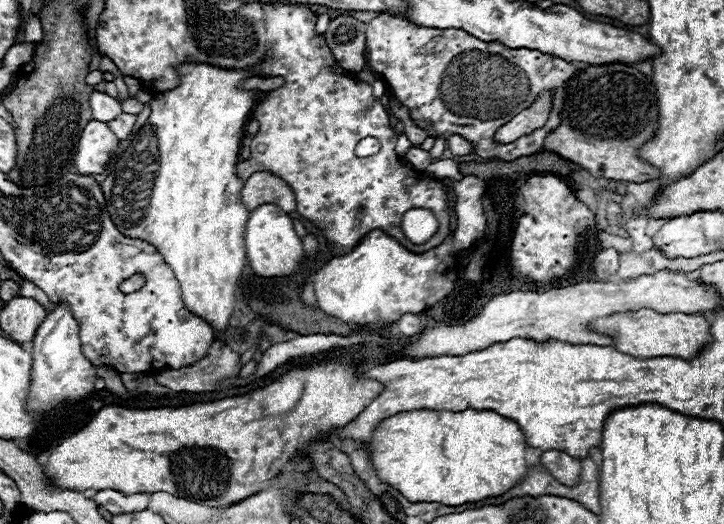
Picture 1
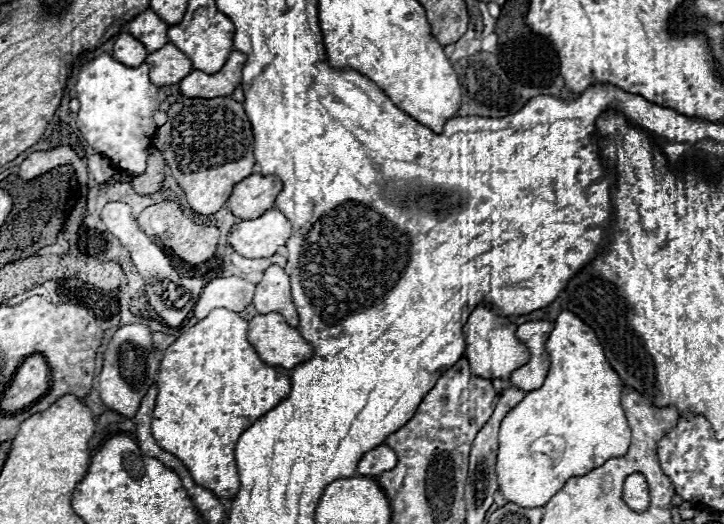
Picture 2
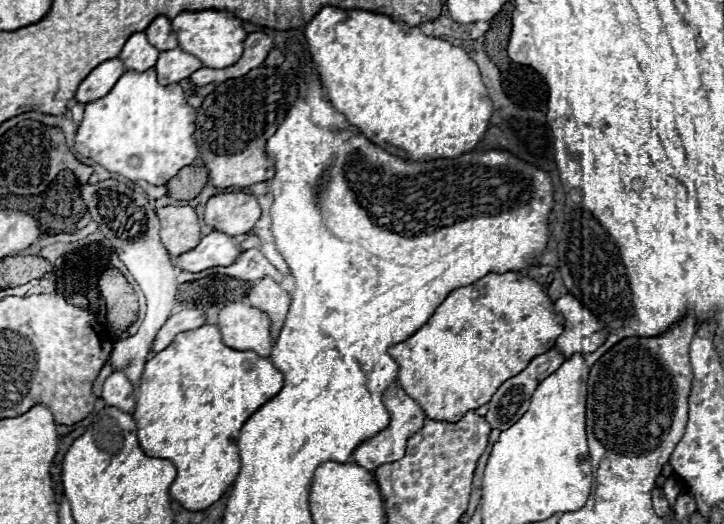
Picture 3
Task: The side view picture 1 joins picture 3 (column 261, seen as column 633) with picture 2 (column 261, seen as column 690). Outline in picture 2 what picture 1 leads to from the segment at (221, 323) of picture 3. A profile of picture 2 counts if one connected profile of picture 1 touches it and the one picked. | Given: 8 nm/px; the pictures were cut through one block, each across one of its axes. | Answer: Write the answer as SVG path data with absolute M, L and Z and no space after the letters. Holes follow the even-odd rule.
M270 312L270 314L258 314L248 322L248 340L260 354L260 358L270 366L282 366L286 370L296 368L298 364L312 358L314 348L300 336L300 332L286 324L282 314Z

